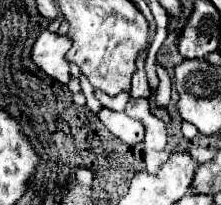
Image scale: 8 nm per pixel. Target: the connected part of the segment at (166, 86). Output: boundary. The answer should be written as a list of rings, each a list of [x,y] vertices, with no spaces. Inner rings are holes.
[[[157,63],[157,75],[159,75],[159,89],[157,89],[157,95],[155,95],[155,99],[157,99],[157,107],[165,107],[165,105],[169,105],[169,101],[171,101],[171,77],[169,77],[169,73],[167,73],[167,69],[161,65],[161,63]]]

